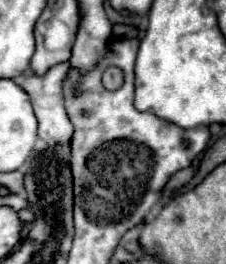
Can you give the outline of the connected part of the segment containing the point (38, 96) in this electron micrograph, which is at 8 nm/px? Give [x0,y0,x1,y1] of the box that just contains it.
[17,64,73,146]

